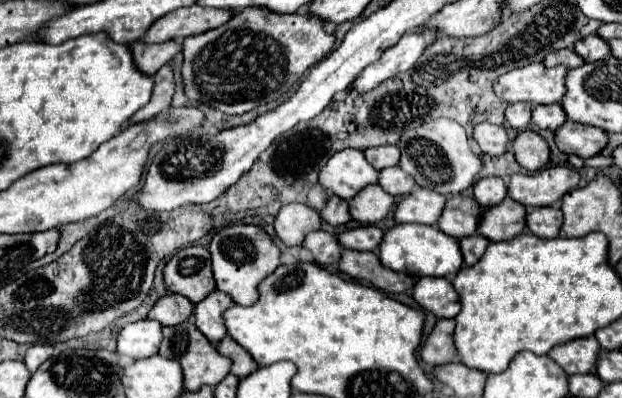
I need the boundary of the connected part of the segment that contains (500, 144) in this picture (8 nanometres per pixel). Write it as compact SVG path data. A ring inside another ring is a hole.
M489 122L477 124L473 138L479 144L481 152L485 152L489 156L501 156L501 154L507 152L509 136L507 136L503 126L495 126L495 124L489 124Z

